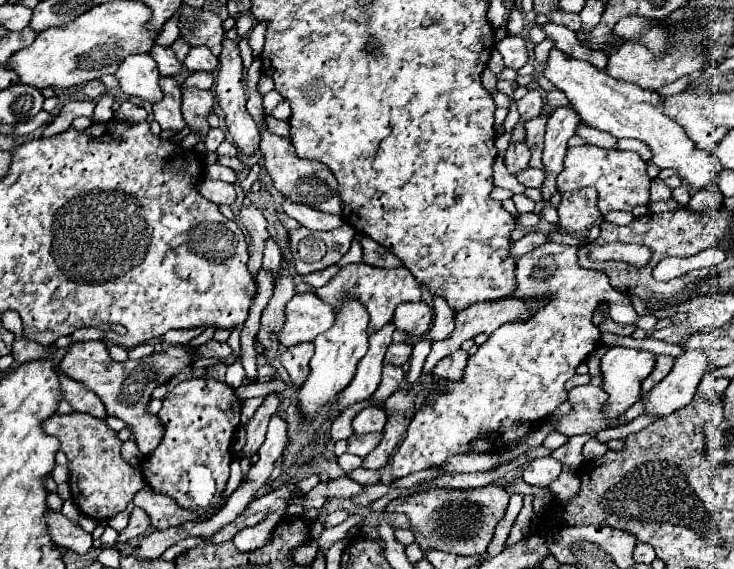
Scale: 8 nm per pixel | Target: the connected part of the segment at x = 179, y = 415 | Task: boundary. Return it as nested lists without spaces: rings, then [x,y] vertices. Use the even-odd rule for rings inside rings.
[[[191,378],[179,382],[163,398],[159,418],[165,426],[165,436],[161,444],[141,460],[139,468],[145,484],[197,514],[217,508],[229,480],[231,442],[241,424],[241,400],[225,382]]]

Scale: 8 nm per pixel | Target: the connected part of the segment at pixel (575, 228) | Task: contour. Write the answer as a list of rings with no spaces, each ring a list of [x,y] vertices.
[[[593,188],[565,192],[557,212],[559,212],[557,222],[559,232],[567,234],[583,232],[601,218],[601,212],[597,208],[597,192]]]

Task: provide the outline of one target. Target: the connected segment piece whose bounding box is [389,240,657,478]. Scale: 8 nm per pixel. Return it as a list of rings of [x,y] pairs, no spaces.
[[[545,242],[543,246],[535,248],[531,254],[521,256],[517,260],[515,268],[515,278],[517,278],[517,288],[513,290],[511,298],[517,300],[535,300],[535,298],[545,298],[545,306],[535,310],[527,320],[523,322],[507,322],[501,328],[497,328],[489,340],[479,346],[477,354],[469,356],[467,366],[463,370],[461,380],[449,380],[445,378],[443,390],[439,380],[435,378],[431,386],[425,392],[425,402],[419,406],[415,412],[405,440],[397,446],[395,454],[389,460],[391,474],[395,478],[403,478],[407,474],[413,474],[423,468],[431,466],[441,466],[447,458],[455,454],[481,454],[489,452],[493,448],[493,440],[499,438],[499,442],[507,440],[507,446],[513,442],[517,444],[521,438],[529,436],[529,432],[545,418],[555,412],[565,400],[565,382],[575,376],[575,368],[585,362],[585,358],[597,348],[601,342],[599,328],[591,322],[593,310],[597,308],[597,302],[601,300],[610,301],[614,305],[614,319],[620,324],[635,324],[645,331],[652,330],[657,319],[654,315],[639,316],[630,298],[626,294],[615,292],[615,288],[609,284],[609,276],[599,270],[585,270],[577,263],[577,251],[579,246],[561,246],[555,242]]]

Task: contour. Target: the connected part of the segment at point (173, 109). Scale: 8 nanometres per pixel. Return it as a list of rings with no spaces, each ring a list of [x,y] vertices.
[[[161,78],[161,90],[165,92],[165,100],[153,106],[153,116],[161,124],[161,130],[181,132],[185,128],[181,114],[181,88],[175,78]]]

